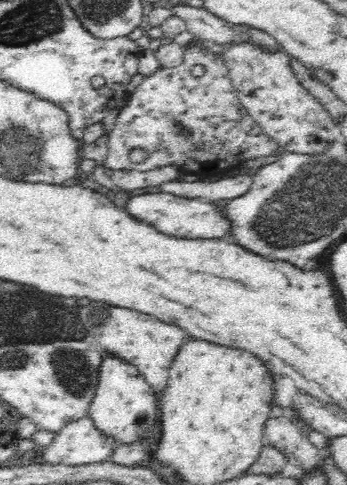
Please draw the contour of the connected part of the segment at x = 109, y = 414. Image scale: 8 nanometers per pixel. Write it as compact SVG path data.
M103 351L97 389L89 413L97 428L106 435L115 437L118 444L131 443L137 439L145 439L149 429L157 431L159 417L155 415L159 415L158 395L147 385L139 368L114 352Z

